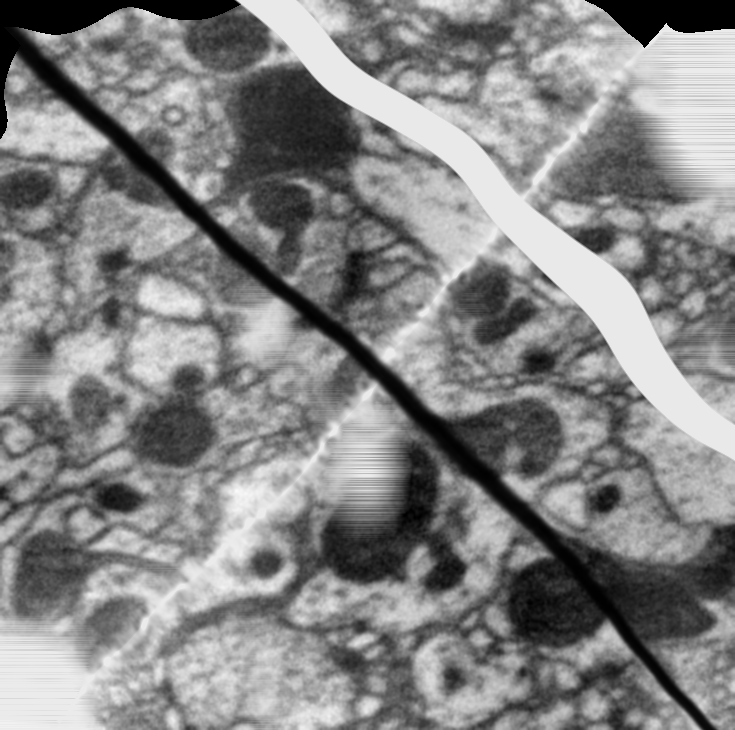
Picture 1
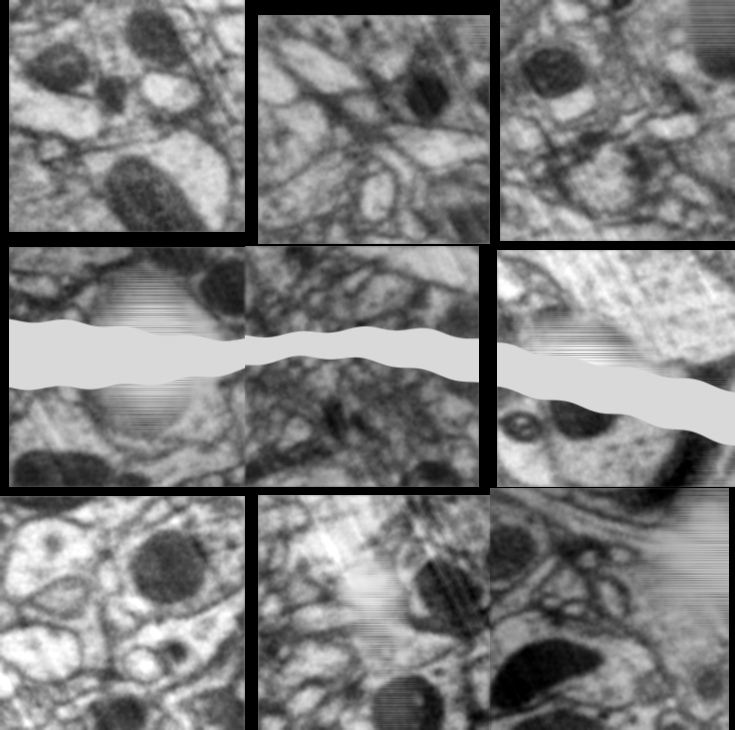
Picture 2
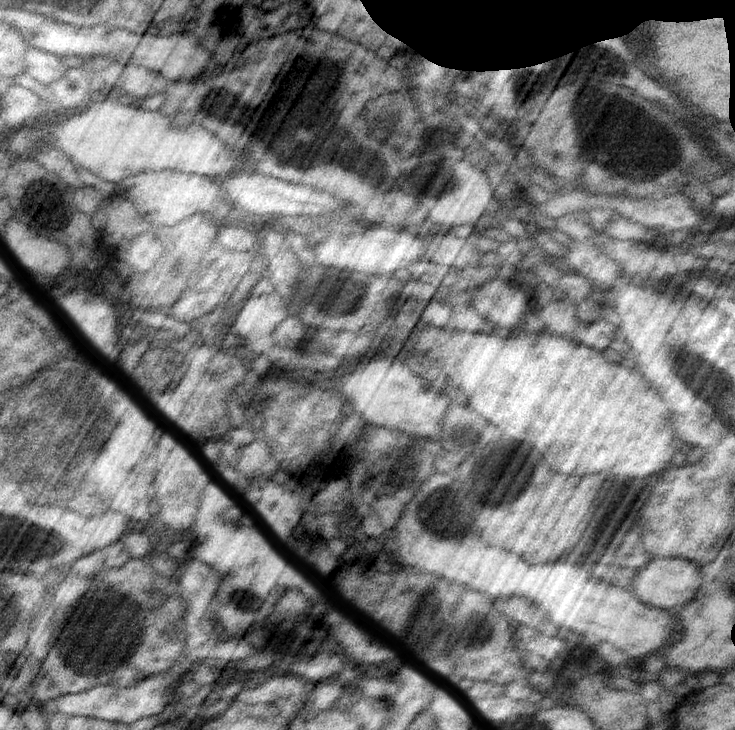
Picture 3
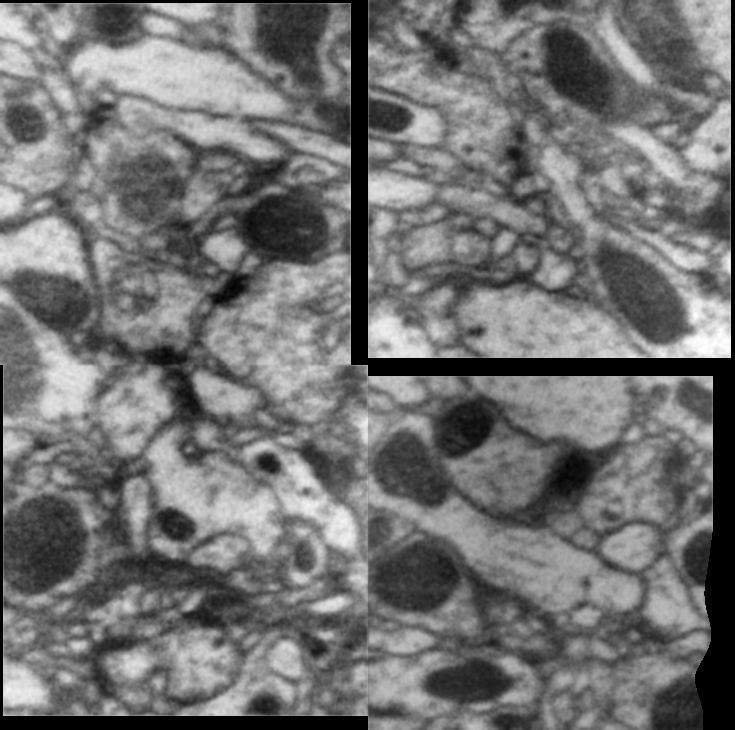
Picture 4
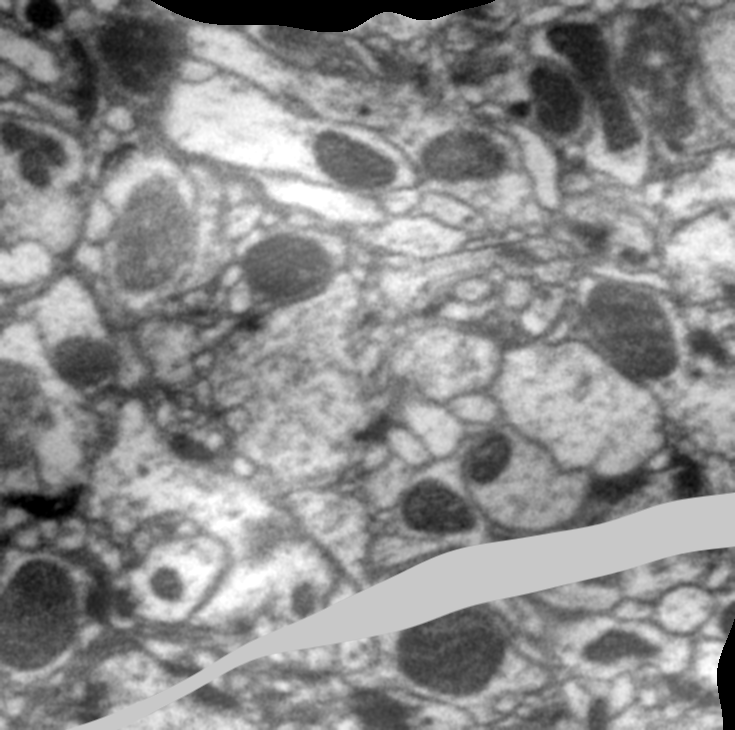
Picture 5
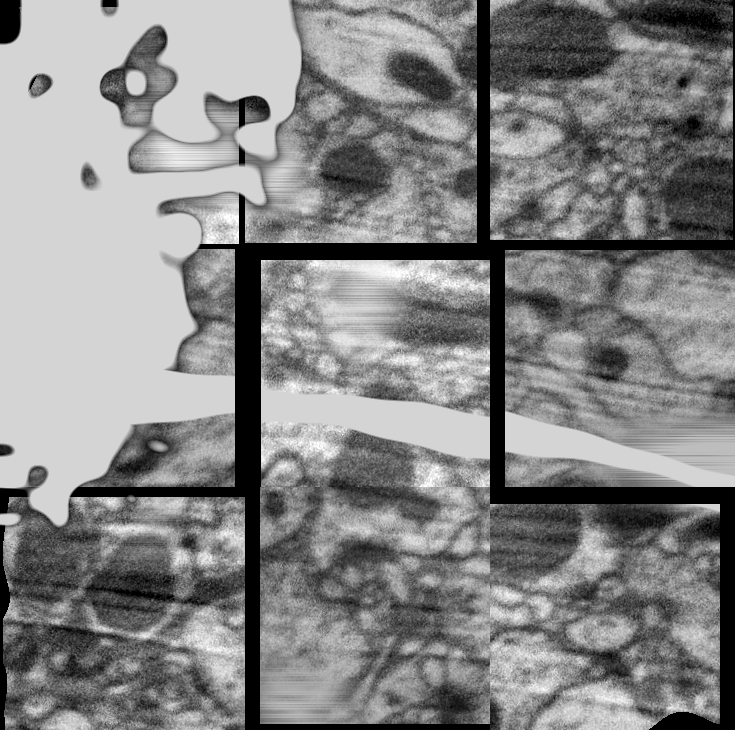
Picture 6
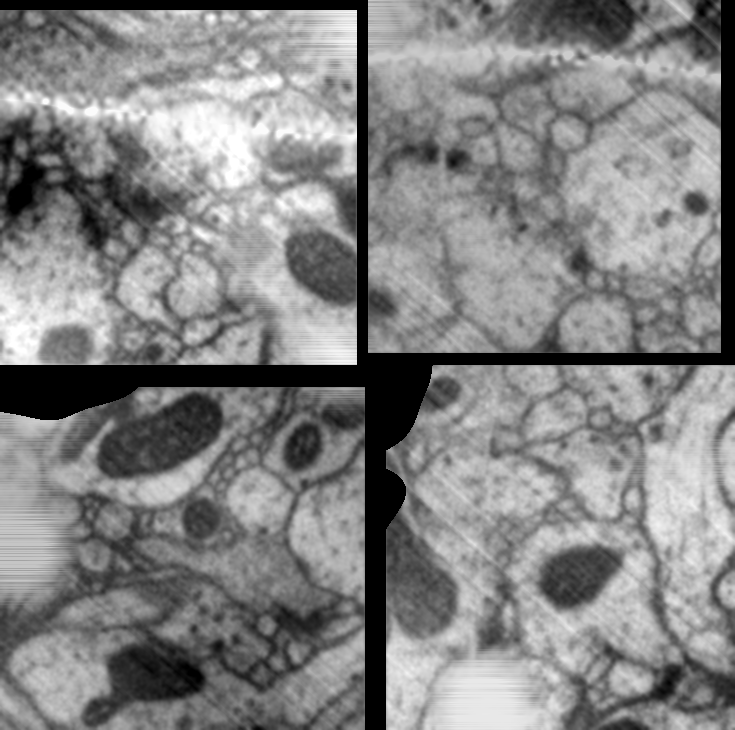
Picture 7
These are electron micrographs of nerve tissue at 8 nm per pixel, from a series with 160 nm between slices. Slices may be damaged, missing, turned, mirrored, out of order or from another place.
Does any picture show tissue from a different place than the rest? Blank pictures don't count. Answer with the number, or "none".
7

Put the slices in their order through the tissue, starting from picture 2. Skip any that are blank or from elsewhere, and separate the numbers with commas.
2, 3, 4, 5, 6, 1

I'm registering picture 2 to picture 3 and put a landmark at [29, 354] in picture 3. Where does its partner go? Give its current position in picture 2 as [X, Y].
[100, 223]

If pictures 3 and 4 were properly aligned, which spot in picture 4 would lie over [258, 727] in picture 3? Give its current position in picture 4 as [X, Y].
[200, 658]

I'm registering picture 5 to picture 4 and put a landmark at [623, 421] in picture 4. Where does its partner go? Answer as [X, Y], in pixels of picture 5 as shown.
[645, 441]

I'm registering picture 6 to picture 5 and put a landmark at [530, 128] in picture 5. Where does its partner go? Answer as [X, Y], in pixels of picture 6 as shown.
[601, 1]

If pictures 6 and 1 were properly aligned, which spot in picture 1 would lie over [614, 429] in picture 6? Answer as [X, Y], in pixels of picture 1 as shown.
[600, 565]

